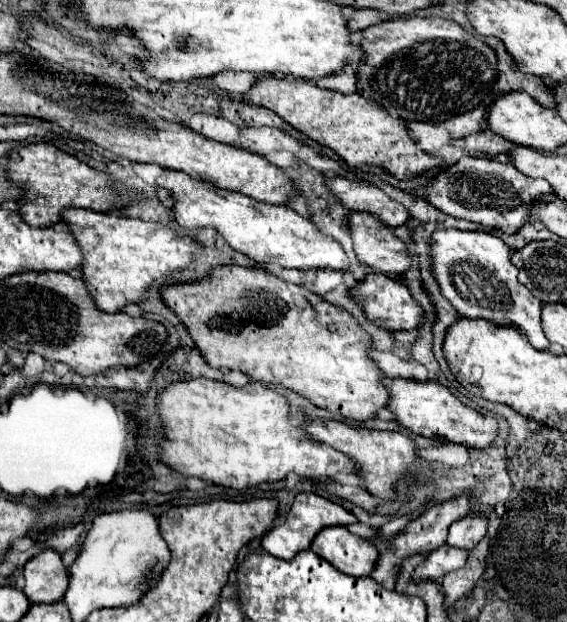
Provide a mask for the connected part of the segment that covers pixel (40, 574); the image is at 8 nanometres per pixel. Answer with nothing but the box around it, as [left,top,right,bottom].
[24,549,66,603]

